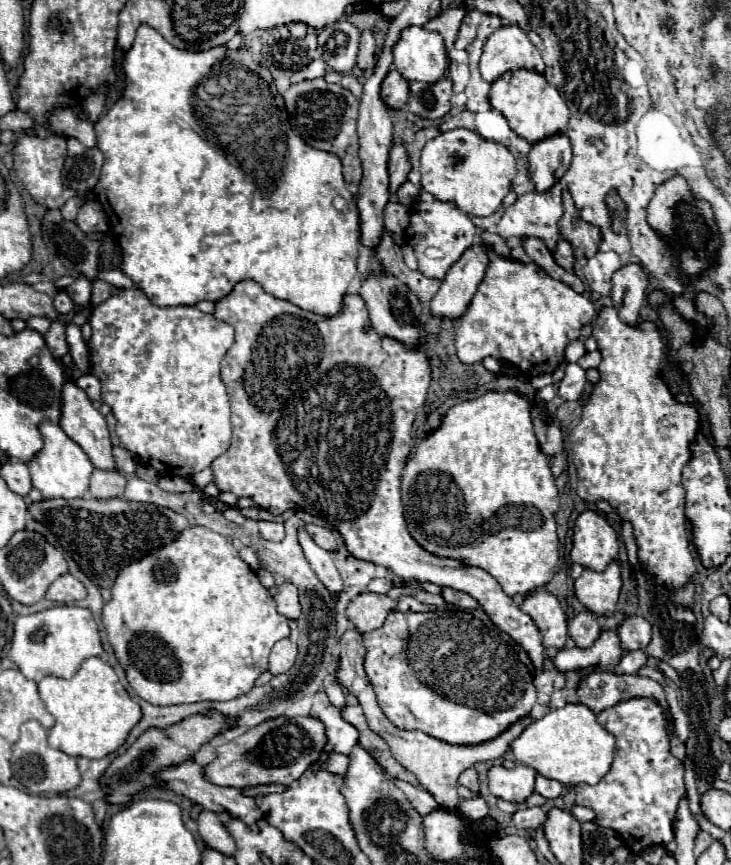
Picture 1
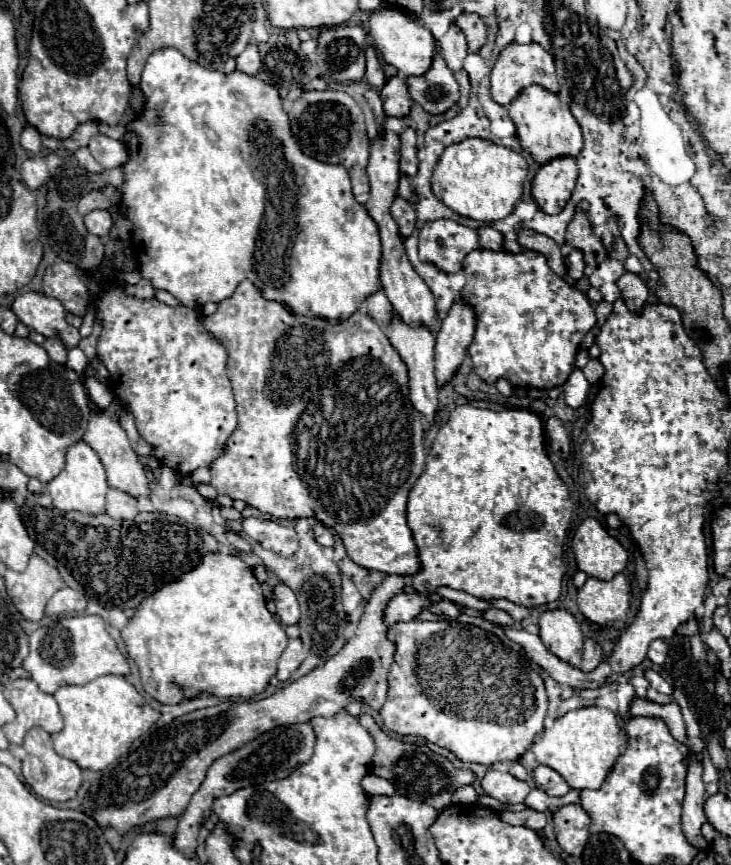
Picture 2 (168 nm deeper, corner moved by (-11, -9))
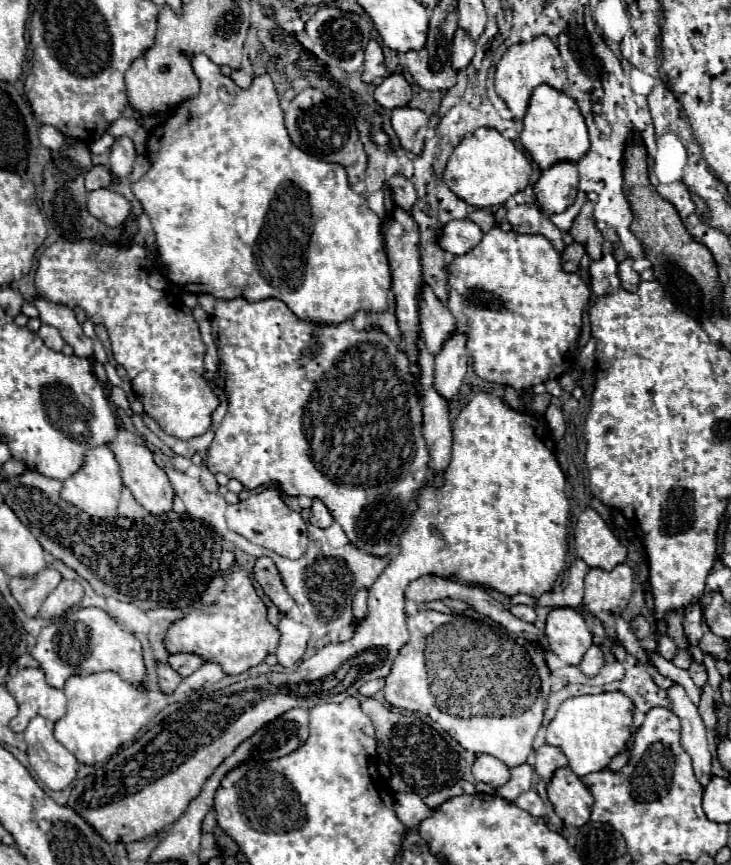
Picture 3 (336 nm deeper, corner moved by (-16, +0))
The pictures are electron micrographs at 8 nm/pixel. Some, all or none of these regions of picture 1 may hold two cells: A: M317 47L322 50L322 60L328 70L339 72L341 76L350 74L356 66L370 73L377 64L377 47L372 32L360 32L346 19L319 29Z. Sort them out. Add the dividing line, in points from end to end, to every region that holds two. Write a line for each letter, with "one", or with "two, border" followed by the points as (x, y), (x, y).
A: two, border (361, 32), (356, 55), (357, 65)

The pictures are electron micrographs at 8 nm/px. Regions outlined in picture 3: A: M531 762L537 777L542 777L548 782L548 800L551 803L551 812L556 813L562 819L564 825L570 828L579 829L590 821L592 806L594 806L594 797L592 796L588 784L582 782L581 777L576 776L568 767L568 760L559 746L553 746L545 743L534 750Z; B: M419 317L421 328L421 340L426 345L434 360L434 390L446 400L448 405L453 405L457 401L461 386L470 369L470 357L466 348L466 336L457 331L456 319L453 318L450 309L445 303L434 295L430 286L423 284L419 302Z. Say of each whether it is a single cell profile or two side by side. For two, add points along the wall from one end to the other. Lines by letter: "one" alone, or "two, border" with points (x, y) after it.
A: two, border (567, 765), (557, 768), (549, 778), (549, 781)
B: two, border (456, 330), (444, 343), (435, 356)

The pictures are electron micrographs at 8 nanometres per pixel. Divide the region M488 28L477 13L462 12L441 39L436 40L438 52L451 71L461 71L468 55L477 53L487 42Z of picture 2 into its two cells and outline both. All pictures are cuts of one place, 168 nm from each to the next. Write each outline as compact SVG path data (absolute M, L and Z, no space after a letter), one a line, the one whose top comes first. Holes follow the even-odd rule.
M462 12L456 17L454 24L465 34L468 53L477 53L487 42L488 28L477 13Z
M451 24L447 33L441 39L436 40L436 45L451 71L456 72L463 69L463 61L468 55L468 46L465 34L457 25Z

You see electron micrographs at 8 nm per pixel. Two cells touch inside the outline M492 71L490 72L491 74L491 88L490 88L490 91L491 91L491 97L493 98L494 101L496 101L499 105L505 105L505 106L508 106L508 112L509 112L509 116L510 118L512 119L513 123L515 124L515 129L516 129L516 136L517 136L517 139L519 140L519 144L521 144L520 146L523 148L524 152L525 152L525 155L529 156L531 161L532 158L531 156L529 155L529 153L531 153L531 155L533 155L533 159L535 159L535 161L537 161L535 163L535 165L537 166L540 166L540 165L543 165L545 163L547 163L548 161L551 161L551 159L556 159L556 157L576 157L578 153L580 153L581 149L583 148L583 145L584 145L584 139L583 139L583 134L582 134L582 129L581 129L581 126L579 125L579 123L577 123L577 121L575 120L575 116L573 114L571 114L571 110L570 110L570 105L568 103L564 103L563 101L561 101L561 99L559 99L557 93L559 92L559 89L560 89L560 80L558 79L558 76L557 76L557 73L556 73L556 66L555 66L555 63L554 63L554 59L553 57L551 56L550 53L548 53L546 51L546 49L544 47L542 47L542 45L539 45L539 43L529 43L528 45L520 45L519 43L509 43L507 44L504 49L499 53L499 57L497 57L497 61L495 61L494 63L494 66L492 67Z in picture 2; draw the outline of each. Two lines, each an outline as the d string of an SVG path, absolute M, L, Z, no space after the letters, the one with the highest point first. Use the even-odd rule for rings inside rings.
M509 43L499 53L497 61L492 67L491 74L491 97L499 105L508 106L511 101L525 89L531 85L540 85L548 91L558 93L560 89L560 80L556 73L554 59L550 53L546 51L539 43L529 43L528 45L520 45L519 43Z
M535 84L530 87L525 87L525 89L521 90L515 99L511 101L508 109L508 115L515 124L519 144L521 144L520 146L523 148L525 155L529 156L531 161L533 160L529 153L533 155L533 159L537 161L535 165L543 165L551 161L551 159L556 159L556 157L576 157L583 148L584 139L582 129L575 120L575 116L571 114L570 105L561 101L556 93L548 91L545 87Z

